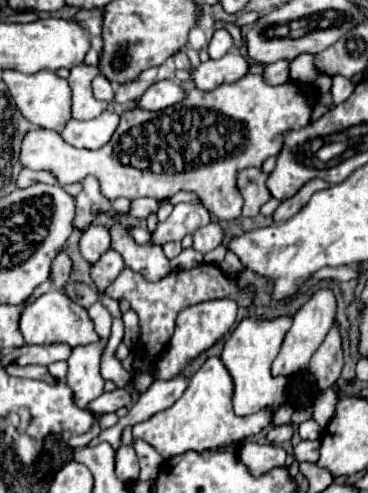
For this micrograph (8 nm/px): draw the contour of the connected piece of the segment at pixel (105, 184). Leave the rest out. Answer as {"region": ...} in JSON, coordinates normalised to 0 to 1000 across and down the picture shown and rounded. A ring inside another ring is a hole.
{"region":[[[671,150],[633,170],[601,170],[573,187],[514,183],[503,203],[481,207],[432,227],[405,223],[345,223],[329,231],[329,252],[313,264],[307,280],[269,304],[215,304],[188,296],[160,268],[128,260],[79,264],[57,288],[52,333],[84,345],[128,345],[139,349],[166,377],[220,369],[231,357],[258,357],[274,373],[274,389],[307,410],[323,398],[378,402],[405,398],[427,406],[465,402],[486,385],[530,389],[557,422],[590,438],[595,446],[639,446],[655,438],[660,402],[639,377],[649,345],[671,337],[709,337],[720,320],[753,316],[764,304],[764,272],[780,264],[813,264],[845,243],[851,207],[829,195],[829,183],[813,183],[796,166],[774,166],[764,174],[731,174],[715,166],[715,154]],[[334,329],[405,329],[405,337],[356,337]],[[410,329],[438,329],[438,345],[410,345]]]}

